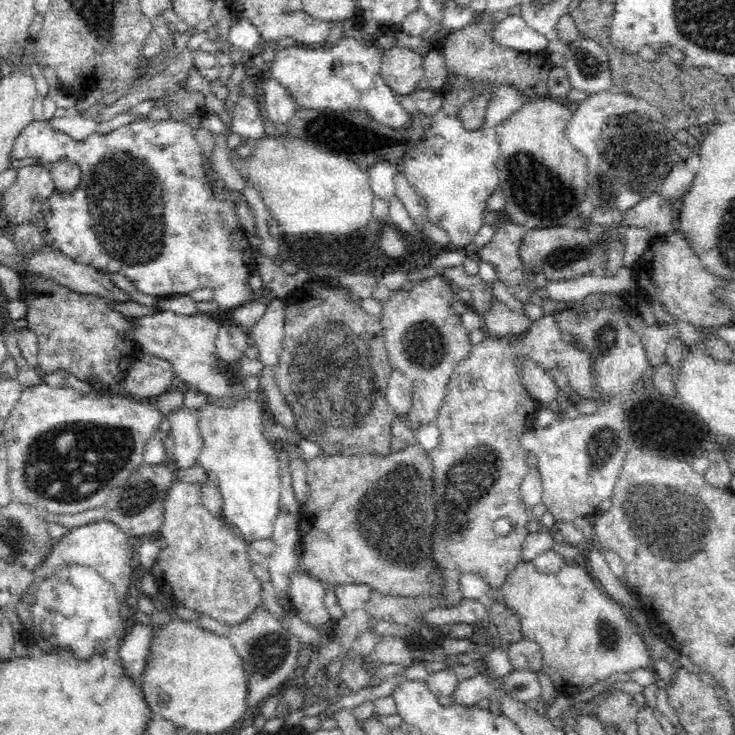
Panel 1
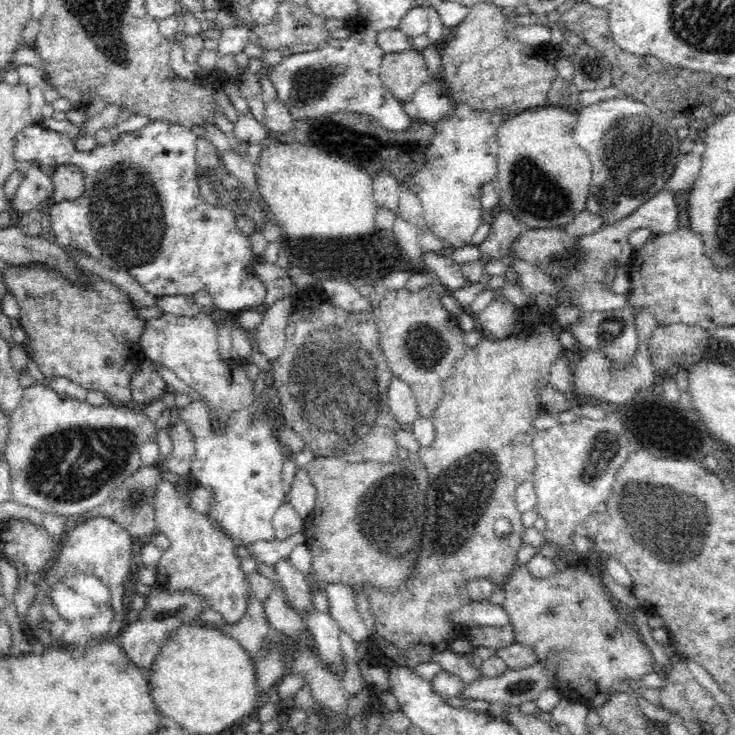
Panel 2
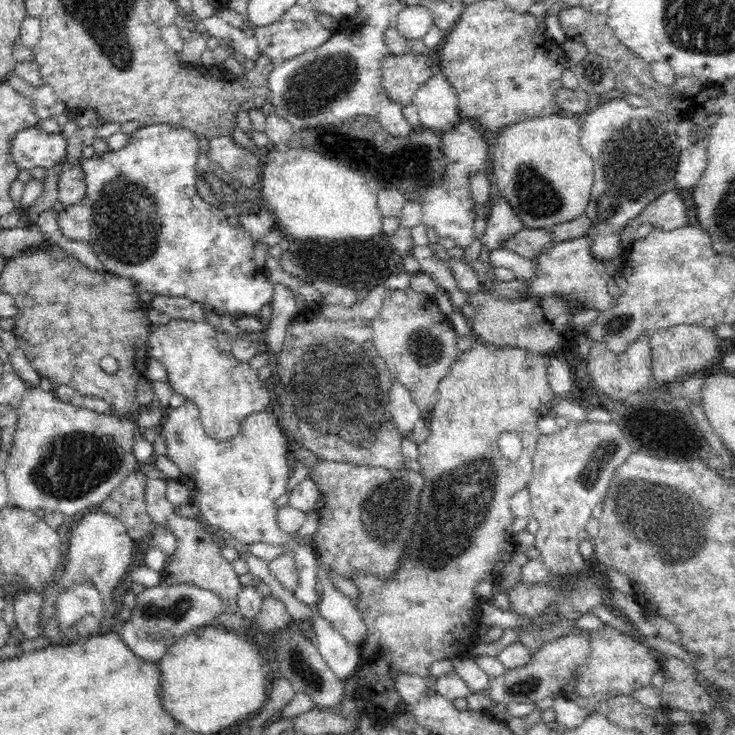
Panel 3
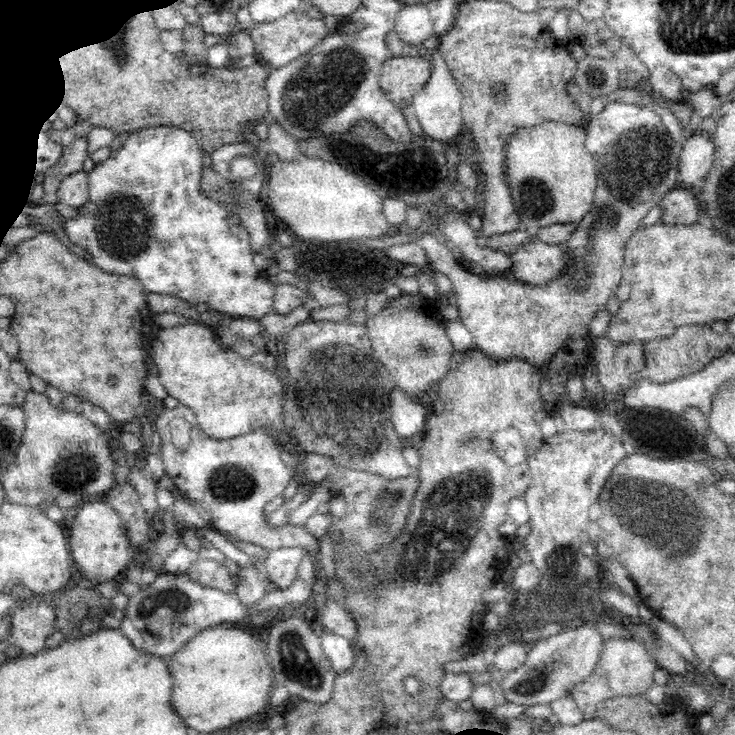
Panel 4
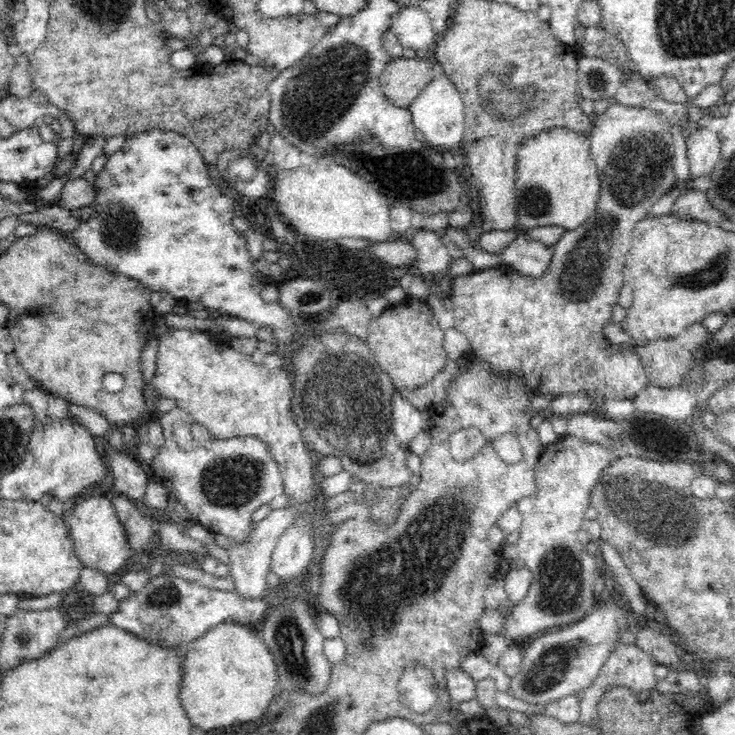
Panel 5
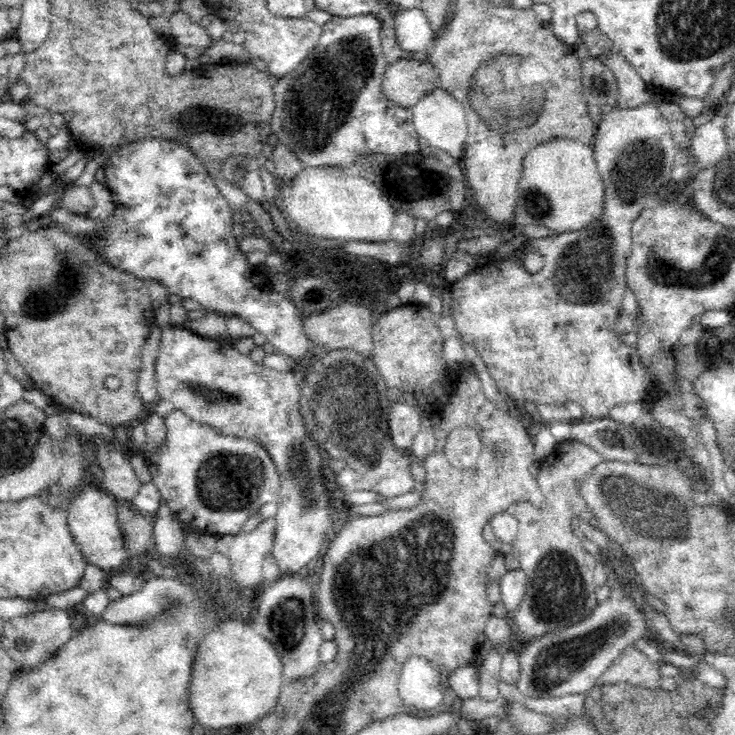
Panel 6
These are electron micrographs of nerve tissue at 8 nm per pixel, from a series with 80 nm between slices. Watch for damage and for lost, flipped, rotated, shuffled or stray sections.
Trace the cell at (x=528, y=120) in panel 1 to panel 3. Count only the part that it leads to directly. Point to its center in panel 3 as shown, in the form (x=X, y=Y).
(x=545, y=174)

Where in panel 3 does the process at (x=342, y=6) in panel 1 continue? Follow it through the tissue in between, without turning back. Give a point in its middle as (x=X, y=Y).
(x=338, y=2)

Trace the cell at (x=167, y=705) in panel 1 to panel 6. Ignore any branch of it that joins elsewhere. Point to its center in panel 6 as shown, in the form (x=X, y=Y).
(x=237, y=679)

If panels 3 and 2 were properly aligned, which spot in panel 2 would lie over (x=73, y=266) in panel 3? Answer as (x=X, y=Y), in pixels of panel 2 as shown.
(x=73, y=266)

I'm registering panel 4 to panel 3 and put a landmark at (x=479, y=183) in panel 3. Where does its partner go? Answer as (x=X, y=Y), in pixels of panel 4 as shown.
(x=479, y=183)

